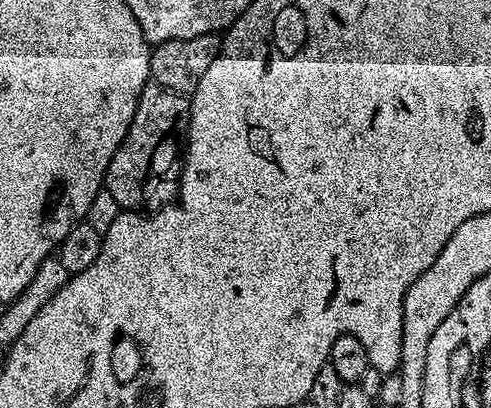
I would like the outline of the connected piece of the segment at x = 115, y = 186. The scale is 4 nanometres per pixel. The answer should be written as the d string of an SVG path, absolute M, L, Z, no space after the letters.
M154 83L144 87L141 99L137 99L137 111L133 111L133 123L129 123L129 131L121 147L117 147L103 180L109 195L117 199L120 210L150 215L167 208L178 198L177 162L189 122L191 103L184 94Z

